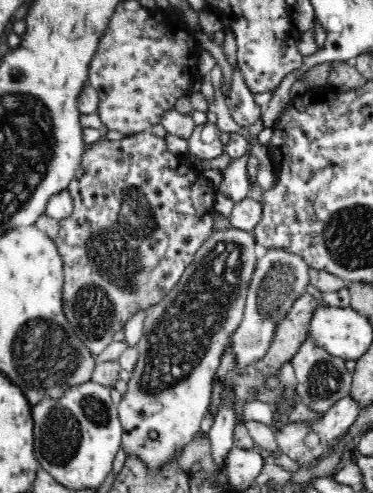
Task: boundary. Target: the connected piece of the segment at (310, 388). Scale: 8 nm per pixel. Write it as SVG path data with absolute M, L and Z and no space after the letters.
M310 334L304 338L302 346L291 358L291 364L298 380L295 388L298 391L298 396L302 397L302 401L306 405L310 405L312 410L318 409L318 411L326 412L335 400L351 392L353 377L346 370L346 361L320 349L314 337L310 337Z

